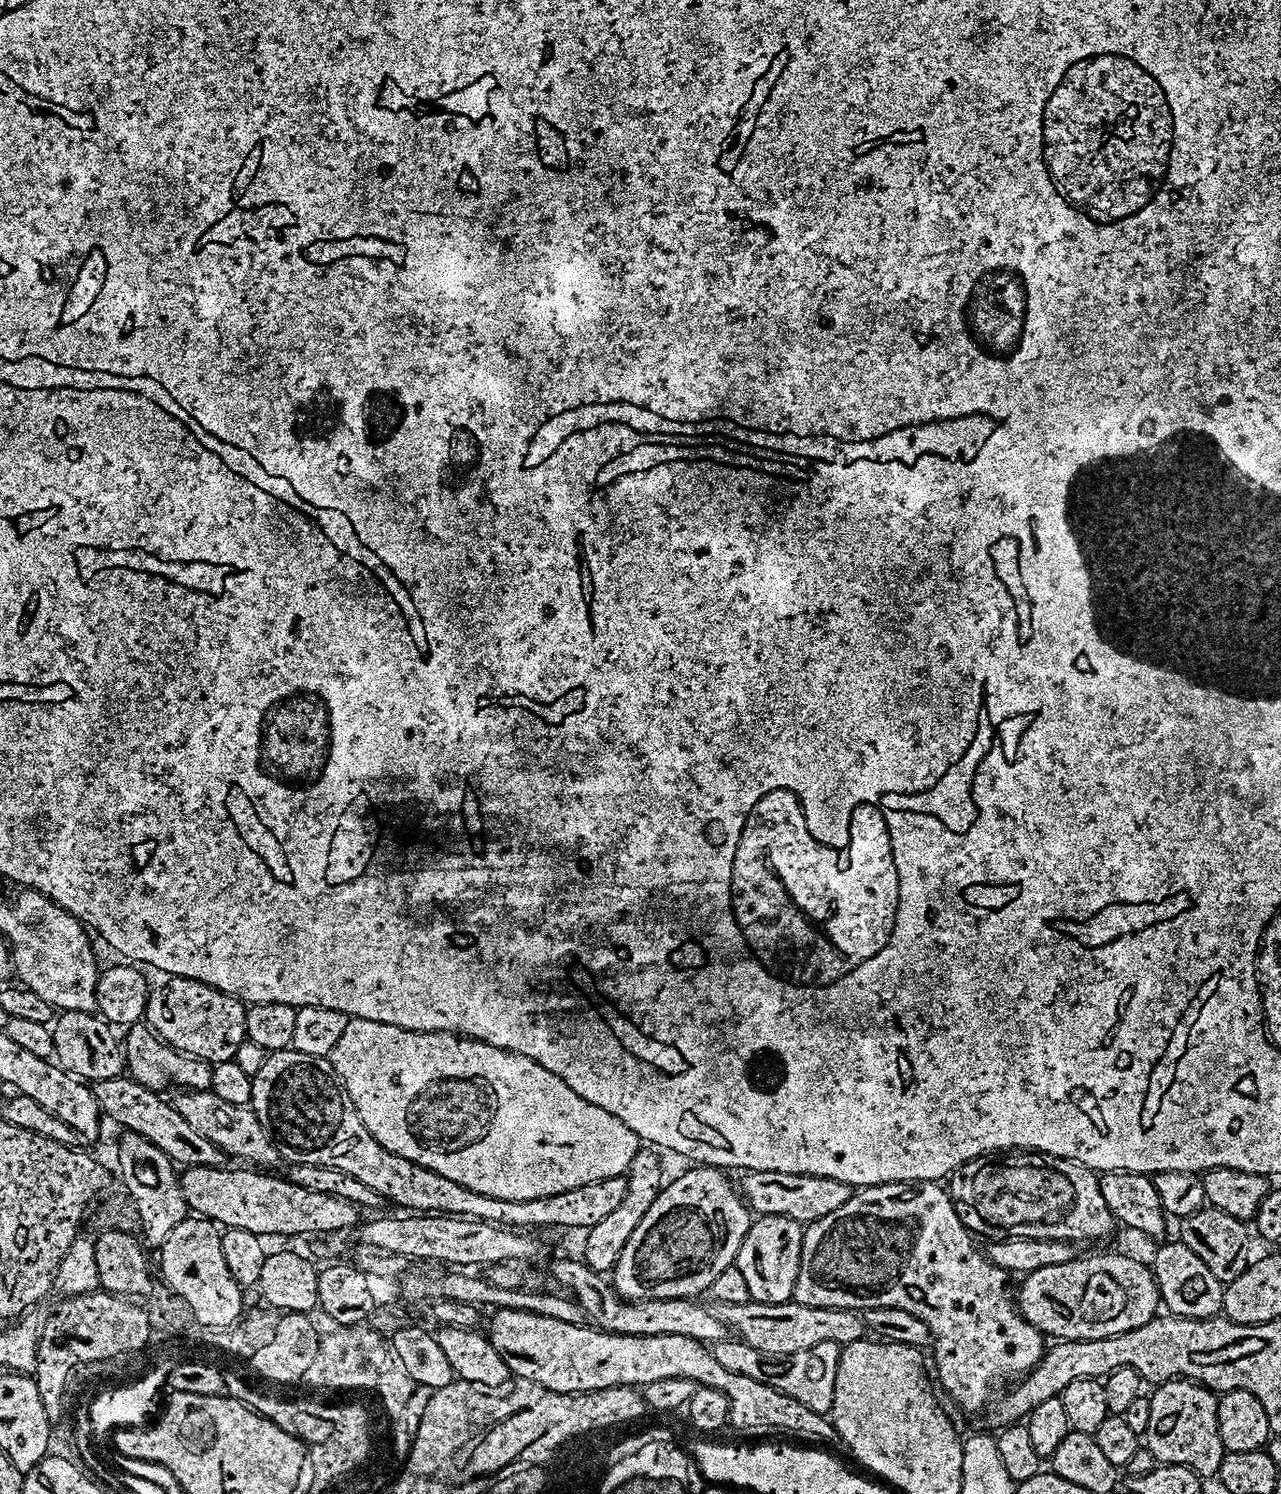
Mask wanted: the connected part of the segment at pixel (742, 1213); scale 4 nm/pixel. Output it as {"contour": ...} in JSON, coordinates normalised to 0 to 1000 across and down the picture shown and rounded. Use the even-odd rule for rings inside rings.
{"contour":[[[538,782],[540,782],[538,784],[516,795],[511,805],[507,805],[507,810],[504,810],[501,818],[495,821],[495,826],[492,826],[489,834],[486,834],[486,839],[482,839],[481,848],[476,852],[477,861],[485,870],[539,870],[545,868],[546,865],[552,865],[557,855],[574,847],[579,829],[582,829],[587,820],[588,812],[581,805],[575,793],[571,793],[563,782]]]}

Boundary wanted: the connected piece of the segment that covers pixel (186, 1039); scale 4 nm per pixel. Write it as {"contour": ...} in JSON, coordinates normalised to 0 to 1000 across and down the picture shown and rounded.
{"contour":[[[133,653],[126,661],[119,661],[116,665],[112,683],[116,688],[132,701],[152,710],[162,710],[168,714],[184,709],[186,700],[191,696],[191,673],[184,667],[161,660],[154,656]]]}

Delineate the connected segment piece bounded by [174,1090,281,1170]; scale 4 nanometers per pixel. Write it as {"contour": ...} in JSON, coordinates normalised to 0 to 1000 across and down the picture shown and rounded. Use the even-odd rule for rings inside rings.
{"contour":[[[165,730],[161,731],[144,731],[138,736],[136,736],[136,740],[158,762],[162,762],[167,767],[170,767],[176,774],[183,776],[184,778],[190,778],[194,780],[202,780],[204,782],[212,782],[212,779],[218,780],[219,778],[219,770],[212,766],[212,762],[208,759],[205,751],[197,745],[196,741],[189,739],[180,739],[173,738]]]}

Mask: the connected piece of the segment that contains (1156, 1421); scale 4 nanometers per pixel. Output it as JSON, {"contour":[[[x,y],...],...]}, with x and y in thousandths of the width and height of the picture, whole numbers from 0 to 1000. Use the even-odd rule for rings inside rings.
{"contour":[[[923,922],[912,924],[899,932],[898,954],[891,964],[903,980],[919,980],[932,984],[938,989],[948,989],[956,975],[954,963],[951,960],[951,934],[946,930]]]}

